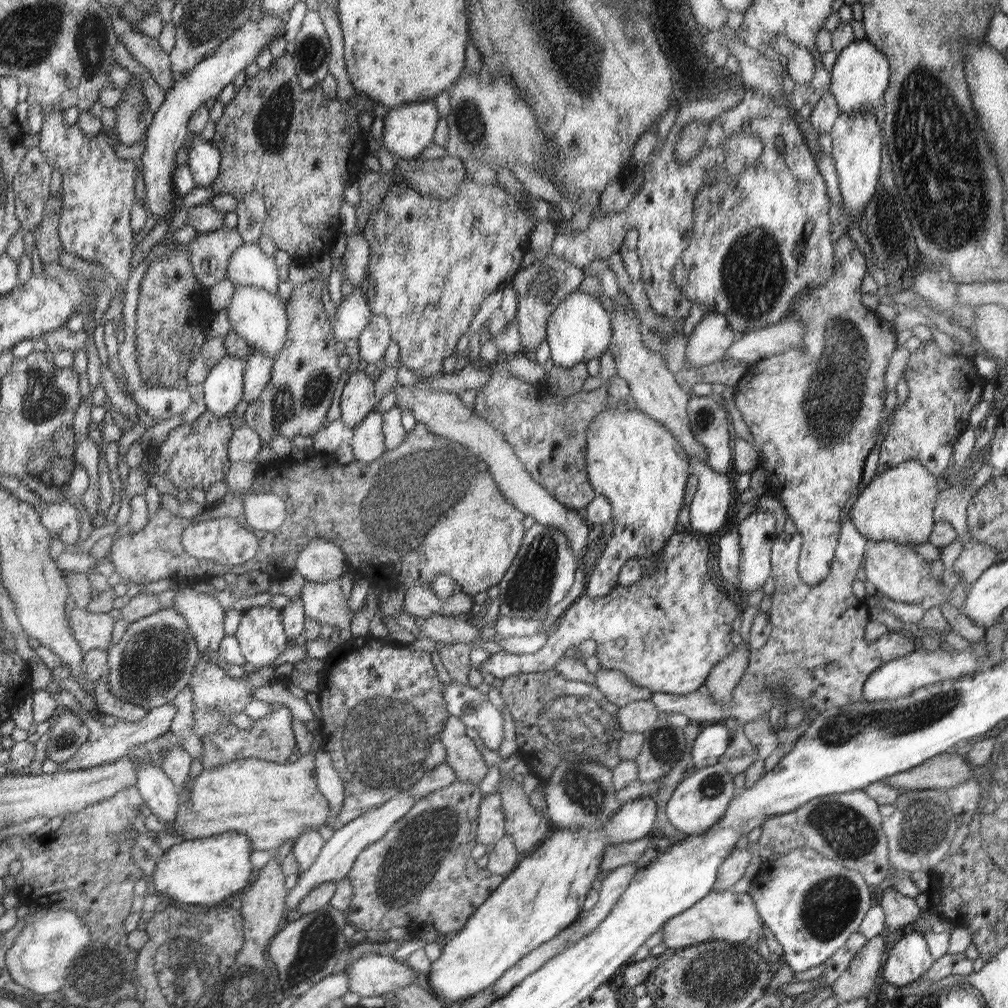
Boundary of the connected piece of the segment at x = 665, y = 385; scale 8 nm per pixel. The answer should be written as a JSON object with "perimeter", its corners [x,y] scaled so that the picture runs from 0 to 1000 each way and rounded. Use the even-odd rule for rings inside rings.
{"perimeter":[[[610,300],[609,302],[608,309],[605,310],[608,320],[608,337],[605,339],[603,348],[611,359],[613,373],[623,380],[626,387],[625,394],[630,398],[633,406],[645,412],[645,415],[652,416],[657,423],[661,423],[667,428],[684,451],[685,457],[687,454],[693,454],[702,459],[703,446],[692,437],[684,422],[683,403],[688,392],[687,389],[679,387],[671,380],[669,370],[661,365],[655,350],[647,350],[639,343],[637,338],[639,327],[636,327],[639,324],[632,314],[632,310],[629,308],[622,313],[619,307],[612,305]]]}

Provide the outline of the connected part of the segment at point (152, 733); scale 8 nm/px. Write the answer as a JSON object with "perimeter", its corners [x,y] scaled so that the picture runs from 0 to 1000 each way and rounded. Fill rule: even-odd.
{"perimeter":[[[58,680],[54,692],[56,693],[59,702],[67,702],[70,704],[88,723],[88,732],[79,740],[79,743],[75,746],[75,749],[65,755],[65,757],[60,758],[60,763],[82,763],[93,760],[99,760],[99,758],[109,758],[115,754],[122,752],[129,741],[135,741],[135,739],[143,739],[147,736],[153,736],[153,734],[161,731],[165,726],[169,725],[169,720],[173,710],[175,710],[175,702],[171,698],[162,699],[155,703],[146,704],[145,710],[138,716],[122,717],[117,716],[113,720],[103,721],[99,715],[96,714],[94,707],[86,706],[81,703],[81,699],[75,690],[67,688],[63,683],[60,683]]]}

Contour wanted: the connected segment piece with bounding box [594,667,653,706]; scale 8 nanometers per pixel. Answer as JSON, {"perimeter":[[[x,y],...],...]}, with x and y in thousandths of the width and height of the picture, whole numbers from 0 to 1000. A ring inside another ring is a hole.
{"perimeter":[[[594,662],[592,669],[589,670],[589,679],[610,700],[621,700],[627,696],[645,694],[648,688],[641,683],[627,679],[621,673],[621,669],[613,665],[599,665],[597,662]]]}

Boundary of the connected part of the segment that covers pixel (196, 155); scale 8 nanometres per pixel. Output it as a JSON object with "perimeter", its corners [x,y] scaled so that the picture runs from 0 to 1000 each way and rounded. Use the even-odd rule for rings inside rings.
{"perimeter":[[[198,135],[188,141],[186,164],[195,185],[208,185],[216,175],[219,153],[214,144]]]}

